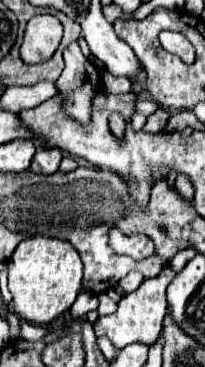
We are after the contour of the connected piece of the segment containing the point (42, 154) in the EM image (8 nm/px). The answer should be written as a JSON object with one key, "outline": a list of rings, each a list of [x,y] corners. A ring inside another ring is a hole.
{"outline":[[[47,148],[47,150],[37,150],[31,162],[31,170],[35,174],[53,174],[59,170],[59,162],[63,158],[63,152],[59,148]]]}

